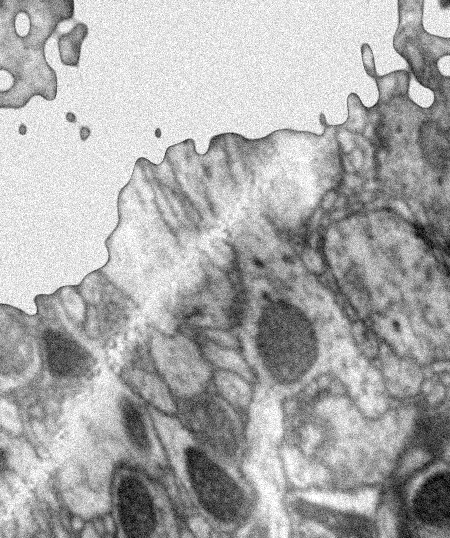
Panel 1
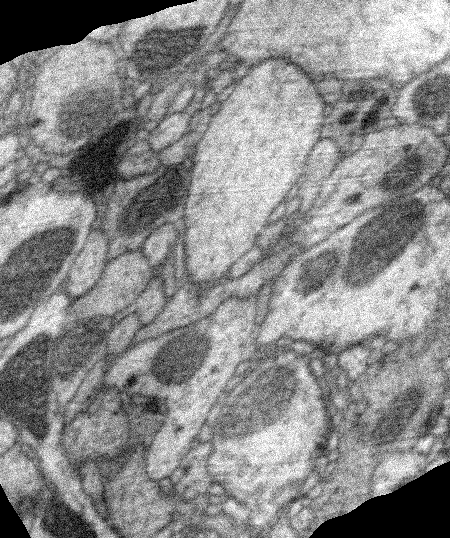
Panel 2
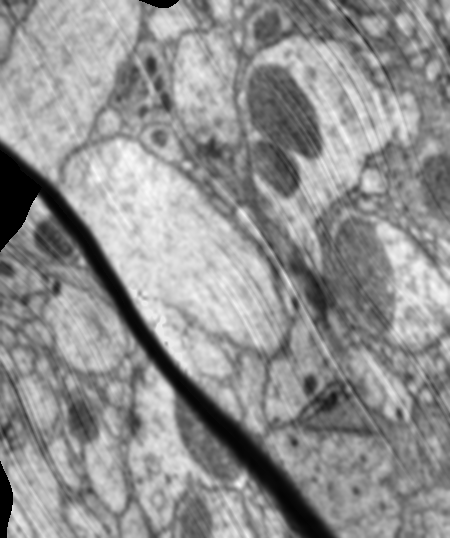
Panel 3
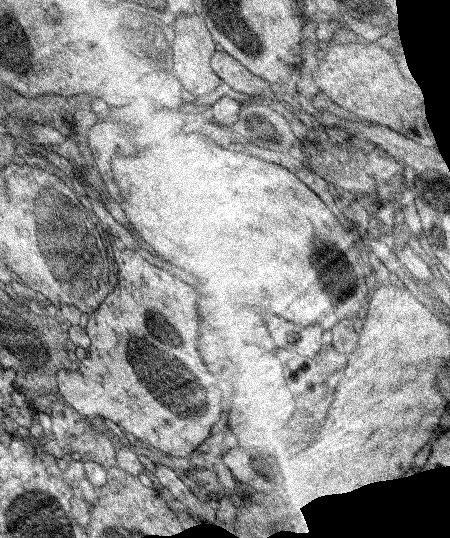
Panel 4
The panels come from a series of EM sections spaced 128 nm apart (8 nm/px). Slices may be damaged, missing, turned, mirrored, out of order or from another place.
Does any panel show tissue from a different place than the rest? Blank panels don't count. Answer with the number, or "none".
none

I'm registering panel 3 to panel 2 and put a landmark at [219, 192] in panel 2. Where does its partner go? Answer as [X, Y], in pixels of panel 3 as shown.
[146, 254]

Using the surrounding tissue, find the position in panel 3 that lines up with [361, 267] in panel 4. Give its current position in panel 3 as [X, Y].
[82, 200]

